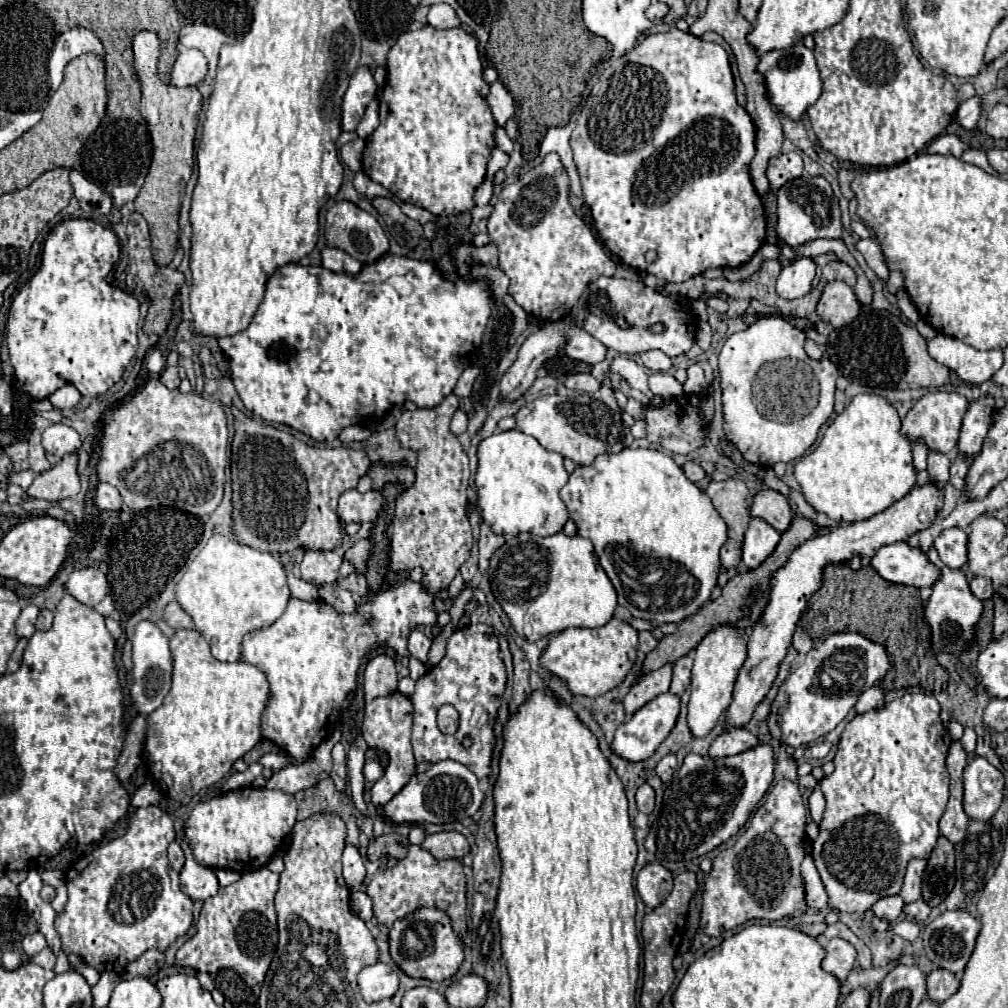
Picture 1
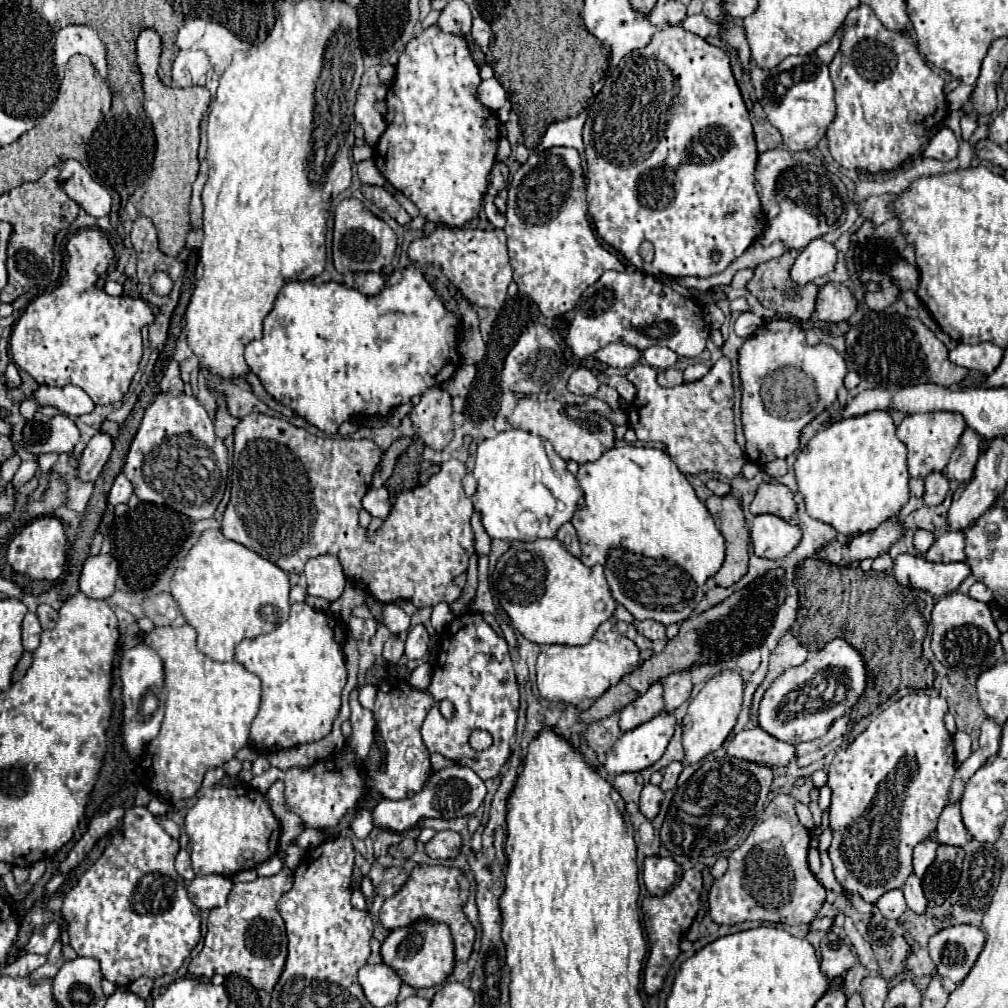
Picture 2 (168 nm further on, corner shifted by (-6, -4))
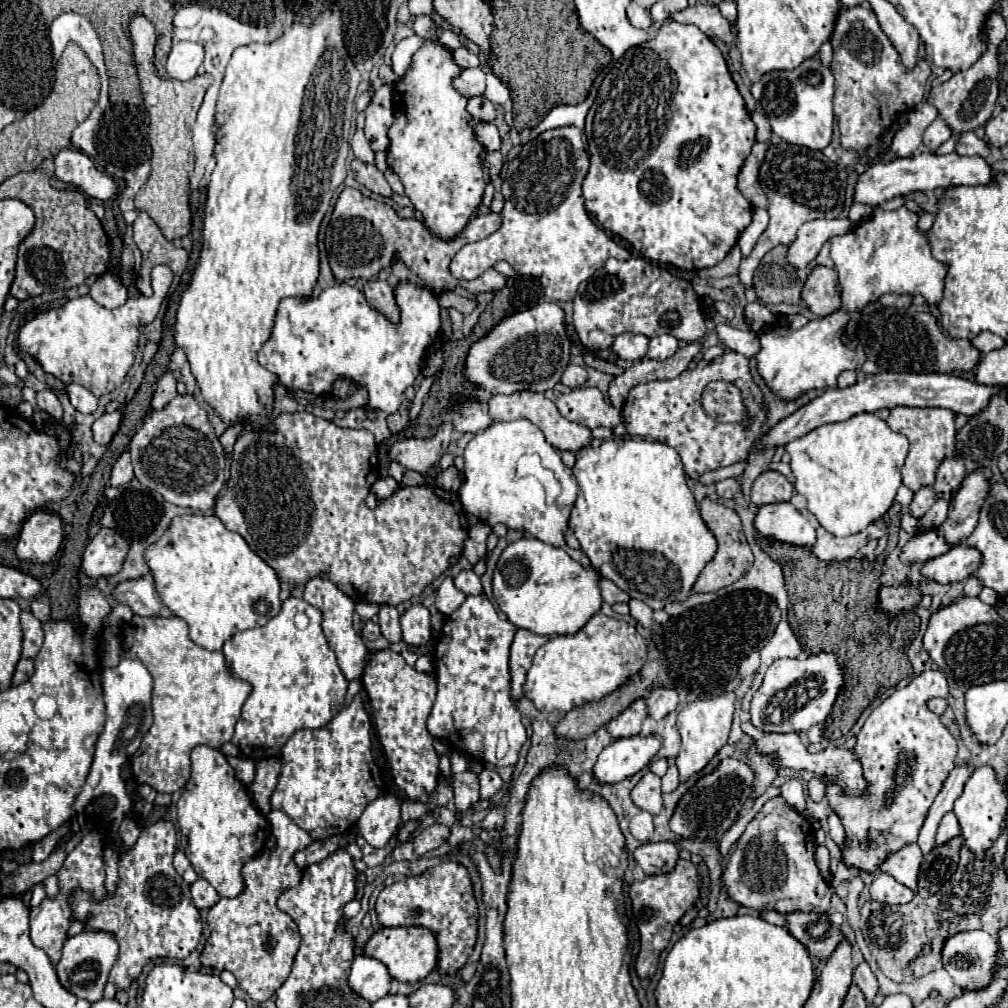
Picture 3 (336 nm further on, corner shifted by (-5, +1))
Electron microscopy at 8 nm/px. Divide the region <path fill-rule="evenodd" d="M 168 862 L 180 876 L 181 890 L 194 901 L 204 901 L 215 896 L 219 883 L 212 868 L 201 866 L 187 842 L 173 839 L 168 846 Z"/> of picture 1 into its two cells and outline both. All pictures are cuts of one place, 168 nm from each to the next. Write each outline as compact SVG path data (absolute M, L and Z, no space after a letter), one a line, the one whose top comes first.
M177 838L173 839L168 846L168 862L171 869L180 873L182 866L185 863L184 849L182 848L183 843L177 842Z
M183 842L182 848L184 849L185 863L179 873L181 890L194 901L204 901L215 896L220 885L213 869L201 866L195 860L193 850L187 842Z

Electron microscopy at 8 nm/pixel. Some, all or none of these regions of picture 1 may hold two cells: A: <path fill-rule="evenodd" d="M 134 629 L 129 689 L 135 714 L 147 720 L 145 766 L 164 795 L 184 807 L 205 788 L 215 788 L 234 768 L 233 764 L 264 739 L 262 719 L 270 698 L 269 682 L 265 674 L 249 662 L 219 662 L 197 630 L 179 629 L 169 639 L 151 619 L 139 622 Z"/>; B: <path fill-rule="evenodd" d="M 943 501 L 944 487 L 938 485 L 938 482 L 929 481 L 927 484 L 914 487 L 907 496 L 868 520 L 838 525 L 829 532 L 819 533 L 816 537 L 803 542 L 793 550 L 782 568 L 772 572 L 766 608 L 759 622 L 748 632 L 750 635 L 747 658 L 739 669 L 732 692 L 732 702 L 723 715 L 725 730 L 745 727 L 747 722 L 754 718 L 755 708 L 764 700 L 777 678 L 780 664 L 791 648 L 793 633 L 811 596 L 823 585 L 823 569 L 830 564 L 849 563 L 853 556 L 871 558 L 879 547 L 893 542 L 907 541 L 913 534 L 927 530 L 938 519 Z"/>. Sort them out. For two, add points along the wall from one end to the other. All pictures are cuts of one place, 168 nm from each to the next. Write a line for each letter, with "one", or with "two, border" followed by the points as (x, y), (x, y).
A: two, border (170, 639), (169, 648), (172, 654), (171, 685), (163, 700), (147, 717)
B: one

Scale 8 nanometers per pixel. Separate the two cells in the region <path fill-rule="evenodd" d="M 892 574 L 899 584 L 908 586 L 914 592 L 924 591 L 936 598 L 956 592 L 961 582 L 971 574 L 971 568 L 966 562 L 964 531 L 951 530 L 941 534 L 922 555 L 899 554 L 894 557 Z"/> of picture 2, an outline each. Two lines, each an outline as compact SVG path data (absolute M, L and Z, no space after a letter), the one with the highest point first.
M951 530L941 534L922 555L935 563L966 561L964 531Z
M903 553L894 557L892 574L902 586L940 598L956 592L971 568L966 561L935 563L923 555Z

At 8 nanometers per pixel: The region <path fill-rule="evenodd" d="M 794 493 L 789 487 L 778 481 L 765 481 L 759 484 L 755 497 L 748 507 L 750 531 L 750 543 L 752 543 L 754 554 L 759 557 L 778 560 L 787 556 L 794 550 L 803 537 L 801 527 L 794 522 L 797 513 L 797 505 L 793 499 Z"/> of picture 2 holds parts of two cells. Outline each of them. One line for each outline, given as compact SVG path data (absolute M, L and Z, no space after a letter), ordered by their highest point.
M778 481L761 482L748 507L748 514L749 516L775 514L783 520L792 521L797 513L798 505L793 497L794 493L789 487L783 486Z
M758 514L751 516L748 522L750 543L756 556L778 560L801 543L802 530L794 520L783 520L775 514Z

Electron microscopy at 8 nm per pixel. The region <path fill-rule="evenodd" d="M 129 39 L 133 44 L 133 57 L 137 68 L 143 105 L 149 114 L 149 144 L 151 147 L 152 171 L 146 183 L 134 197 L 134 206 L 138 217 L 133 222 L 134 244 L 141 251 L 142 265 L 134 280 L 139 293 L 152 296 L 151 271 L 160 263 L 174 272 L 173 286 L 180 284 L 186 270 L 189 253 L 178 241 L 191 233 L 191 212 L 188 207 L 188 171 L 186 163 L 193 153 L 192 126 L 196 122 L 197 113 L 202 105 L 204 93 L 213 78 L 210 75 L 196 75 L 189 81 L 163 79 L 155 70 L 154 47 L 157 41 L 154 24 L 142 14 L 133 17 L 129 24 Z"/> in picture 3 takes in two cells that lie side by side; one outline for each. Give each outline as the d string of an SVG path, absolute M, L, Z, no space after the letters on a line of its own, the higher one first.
M142 14L133 17L129 24L129 39L133 44L133 57L137 68L143 105L149 114L149 144L152 171L146 183L134 197L136 210L144 211L158 225L162 235L170 242L178 243L191 233L191 212L188 207L188 171L186 163L193 153L192 126L202 105L204 93L213 78L196 75L189 81L163 79L155 70L154 47L157 41L154 24Z
M144 211L138 212L133 227L134 244L142 253L140 272L134 277L139 293L143 296L153 295L150 273L152 268L160 263L168 266L174 272L172 287L179 285L188 265L189 253L179 243L165 239L158 225Z

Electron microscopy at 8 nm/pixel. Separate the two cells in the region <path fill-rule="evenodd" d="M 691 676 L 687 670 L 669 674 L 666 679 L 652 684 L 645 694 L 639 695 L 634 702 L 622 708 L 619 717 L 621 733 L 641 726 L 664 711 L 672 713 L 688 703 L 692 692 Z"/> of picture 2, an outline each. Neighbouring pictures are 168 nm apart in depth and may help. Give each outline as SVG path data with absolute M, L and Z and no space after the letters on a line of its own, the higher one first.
M687 670L675 672L660 681L663 686L664 711L672 713L679 706L690 701L692 692L691 673Z
M660 682L652 684L645 694L627 704L620 710L619 729L621 733L633 730L664 712L663 686Z

